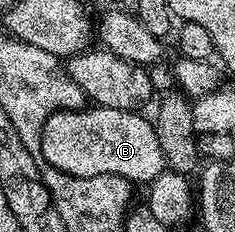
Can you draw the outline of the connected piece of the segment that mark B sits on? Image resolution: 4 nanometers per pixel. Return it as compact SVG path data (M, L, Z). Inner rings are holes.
M83 106L79 110L59 110L47 118L42 134L42 160L64 174L75 178L89 178L98 175L120 175L133 183L150 184L167 169L167 162L158 145L153 121L144 118L143 113L133 110L106 108L105 106Z

